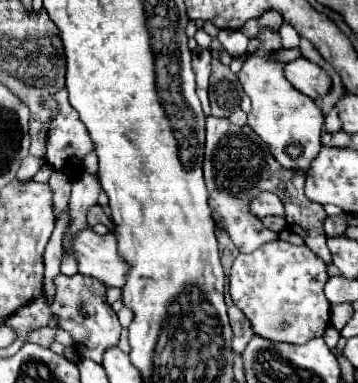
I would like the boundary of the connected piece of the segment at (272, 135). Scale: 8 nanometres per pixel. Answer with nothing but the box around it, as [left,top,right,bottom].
[238,33,324,173]

